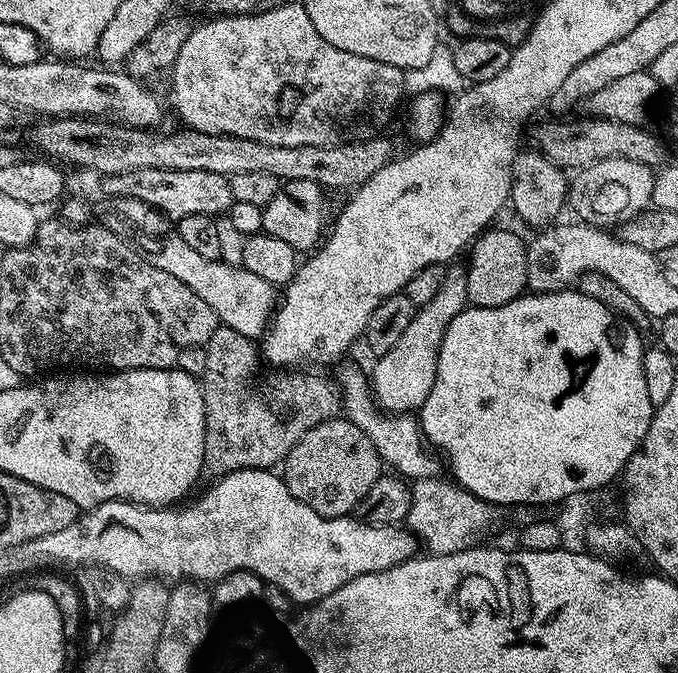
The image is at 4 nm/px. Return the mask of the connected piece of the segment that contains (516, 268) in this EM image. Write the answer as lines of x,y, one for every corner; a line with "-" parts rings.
495,228
481,232
472,241
467,253
469,256
464,277
468,304
473,308
506,306
525,295
528,287
528,250
525,241
520,241
514,233
504,228

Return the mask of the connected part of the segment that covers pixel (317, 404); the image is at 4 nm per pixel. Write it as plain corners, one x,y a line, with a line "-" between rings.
218,326
210,334
207,344
203,345
204,376
204,467
207,475
219,478
231,472
240,472
243,468
271,469
287,457
288,452
314,426
327,420
335,420
342,412
342,397
339,387
320,376
286,376
278,381
280,391
280,409
271,408
260,396
252,393
252,375
256,372
258,348
253,337
238,334
238,330

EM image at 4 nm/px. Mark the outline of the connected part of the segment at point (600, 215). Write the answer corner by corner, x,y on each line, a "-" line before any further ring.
607,156
587,164
571,177
567,203
570,208
572,204
583,223
593,226
615,225
643,212
651,205
653,175
653,169
649,165
640,164
628,156

